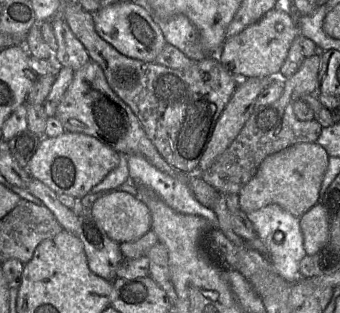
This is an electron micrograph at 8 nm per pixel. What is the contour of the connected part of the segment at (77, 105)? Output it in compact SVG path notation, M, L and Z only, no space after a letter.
M89 59L81 68L74 71L72 81L56 108L55 117L67 132L90 135L119 154L141 155L162 172L177 178L187 178L187 184L197 201L213 208L220 192L207 183L200 176L200 172L184 173L166 162L147 137L130 107L110 88L102 68L95 61Z

